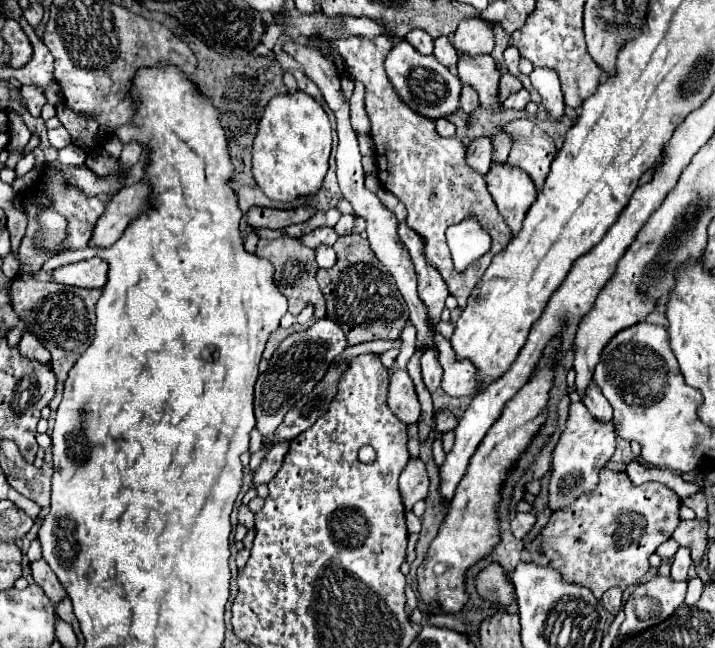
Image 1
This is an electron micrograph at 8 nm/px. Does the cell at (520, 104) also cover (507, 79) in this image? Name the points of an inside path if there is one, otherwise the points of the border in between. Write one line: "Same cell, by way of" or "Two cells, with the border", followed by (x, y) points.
Two cells, with the border (503, 103), (504, 100), (508, 99), (508, 96), (511, 96), (514, 92), (519, 92), (523, 87)

